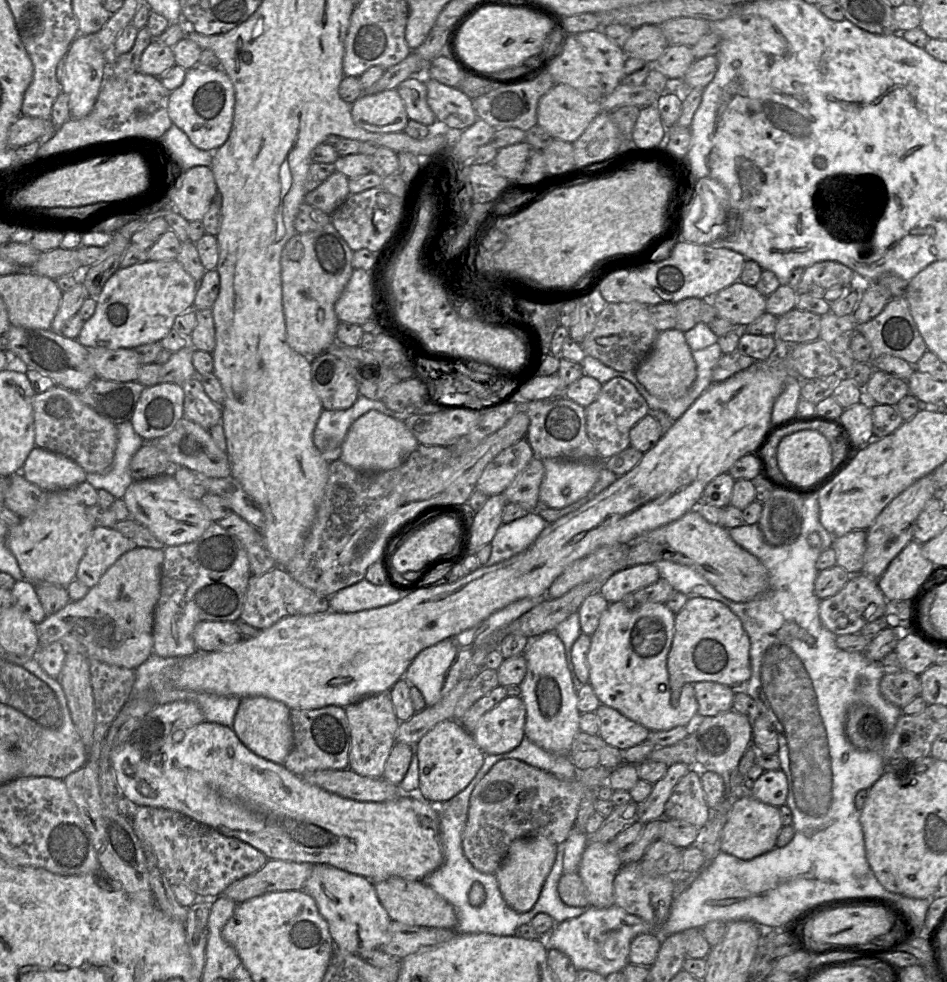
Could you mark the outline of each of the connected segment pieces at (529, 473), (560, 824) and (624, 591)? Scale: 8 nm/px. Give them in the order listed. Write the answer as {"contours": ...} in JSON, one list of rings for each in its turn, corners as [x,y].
{"contours":[[[[534,457],[515,477],[510,486],[502,493],[507,503],[518,503],[530,511],[536,511],[539,490],[544,476],[542,459]]],[[[518,759],[498,761],[478,782],[470,796],[468,817],[462,833],[465,857],[478,871],[496,874],[516,839],[541,835],[555,844],[566,841],[575,826],[584,794],[590,788],[606,785],[613,769],[600,764],[587,769],[576,767],[573,779],[563,780]]],[[[654,564],[628,566],[614,573],[602,585],[599,593],[609,602],[625,600],[632,593],[645,588],[660,579],[660,573]]]]}

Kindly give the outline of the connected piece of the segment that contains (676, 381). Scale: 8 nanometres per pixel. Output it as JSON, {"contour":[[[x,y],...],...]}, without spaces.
{"contour":[[[678,329],[662,331],[648,355],[636,368],[636,378],[651,395],[661,400],[678,399],[688,391],[697,377],[696,363],[692,353],[684,332]]]}

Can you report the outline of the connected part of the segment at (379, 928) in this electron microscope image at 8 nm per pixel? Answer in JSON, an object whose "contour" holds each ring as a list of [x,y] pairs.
{"contour":[[[315,864],[304,891],[316,902],[321,916],[328,923],[334,946],[350,954],[381,950],[391,921],[380,904],[374,884],[367,878],[351,874],[327,864]]]}

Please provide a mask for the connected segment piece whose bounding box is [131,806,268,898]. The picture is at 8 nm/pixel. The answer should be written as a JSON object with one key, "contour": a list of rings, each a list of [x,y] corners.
{"contour":[[[137,807],[131,821],[142,847],[143,844],[150,845],[160,870],[171,885],[185,885],[197,894],[197,898],[217,898],[231,883],[255,873],[268,861],[261,851],[250,844],[225,836],[175,810]]]}

